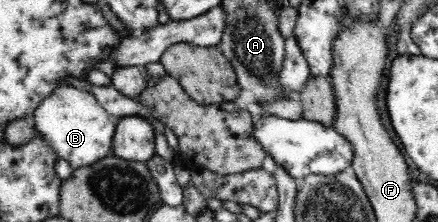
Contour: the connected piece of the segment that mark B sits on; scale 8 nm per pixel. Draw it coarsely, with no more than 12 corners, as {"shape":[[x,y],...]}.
{"shape":[[88,90],[41,101],[35,131],[73,169],[113,155],[117,120]]}

